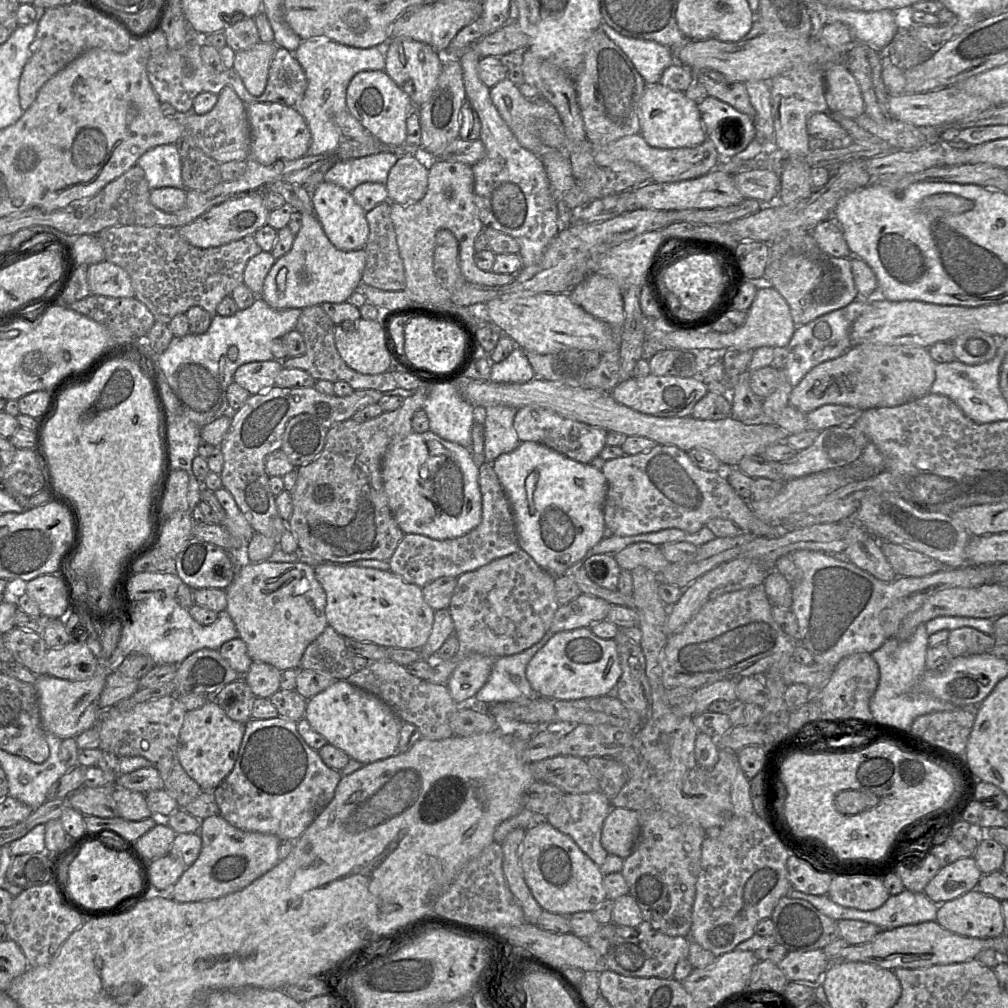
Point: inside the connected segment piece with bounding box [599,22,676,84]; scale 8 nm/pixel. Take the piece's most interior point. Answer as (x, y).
(650, 58)

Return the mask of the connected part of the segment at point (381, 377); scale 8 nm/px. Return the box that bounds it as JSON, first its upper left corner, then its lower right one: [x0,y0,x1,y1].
[283,305,398,392]

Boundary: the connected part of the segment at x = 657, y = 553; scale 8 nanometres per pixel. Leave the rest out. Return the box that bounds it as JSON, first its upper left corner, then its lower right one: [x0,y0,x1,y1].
[614,543,670,576]

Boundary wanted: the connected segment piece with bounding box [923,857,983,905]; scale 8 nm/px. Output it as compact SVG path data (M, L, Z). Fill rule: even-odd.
M973 857L961 858L942 867L923 893L935 904L941 905L974 890L982 876Z

